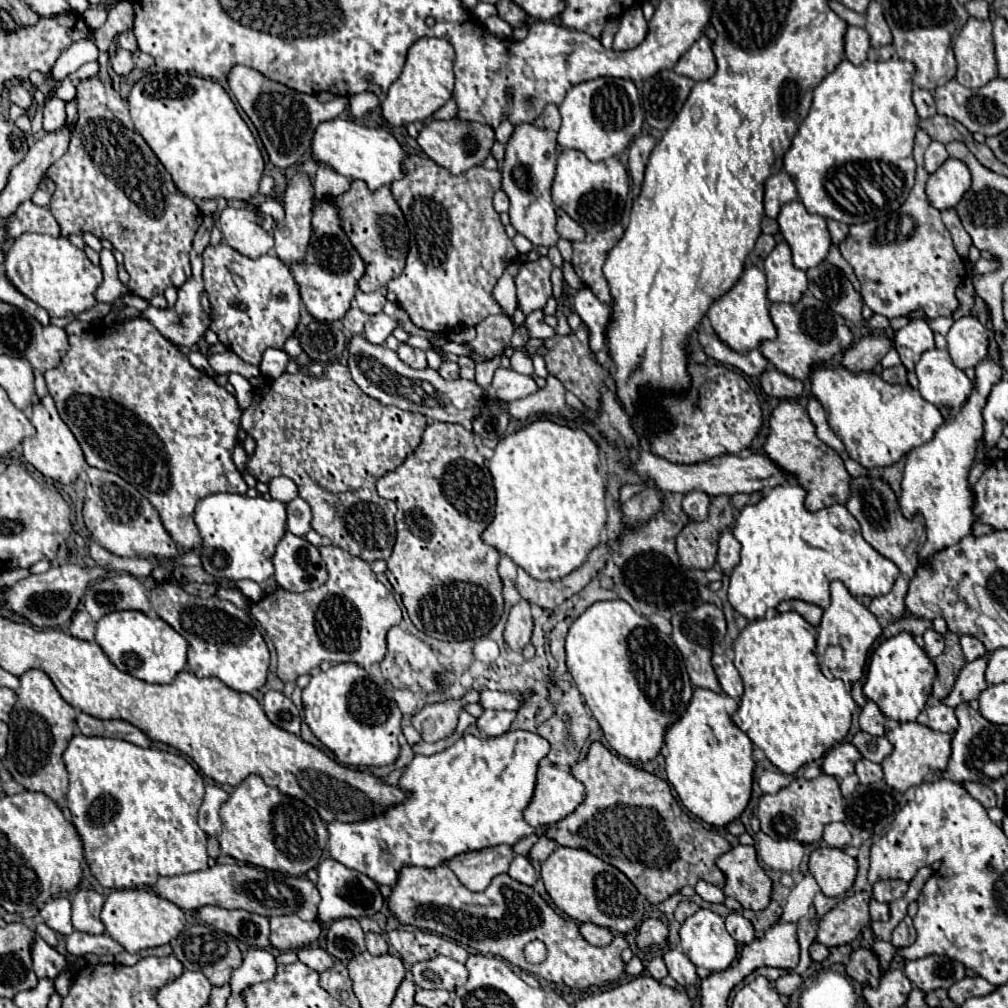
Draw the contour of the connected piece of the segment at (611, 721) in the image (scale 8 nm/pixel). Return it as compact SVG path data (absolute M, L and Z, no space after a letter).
M624 600L594 602L580 614L566 636L566 666L610 748L628 760L656 758L664 746L664 726L676 722L692 698L682 654L670 634L660 632Z

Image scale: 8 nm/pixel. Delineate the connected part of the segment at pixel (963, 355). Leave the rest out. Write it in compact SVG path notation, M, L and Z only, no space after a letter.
M974 316L958 318L946 334L946 340L952 362L960 370L974 368L988 354L988 330Z

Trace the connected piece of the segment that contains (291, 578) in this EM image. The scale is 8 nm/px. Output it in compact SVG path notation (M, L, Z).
M286 532L278 542L274 556L274 580L282 590L306 592L322 586L328 578L326 566L316 546L306 538Z

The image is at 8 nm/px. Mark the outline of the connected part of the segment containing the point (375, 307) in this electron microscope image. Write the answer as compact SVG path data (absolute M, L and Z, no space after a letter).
M358 292L356 294L356 302L358 302L358 308L366 314L378 314L382 312L384 304L386 304L386 298L382 292Z

